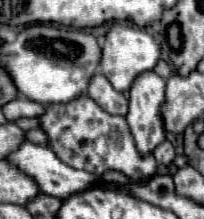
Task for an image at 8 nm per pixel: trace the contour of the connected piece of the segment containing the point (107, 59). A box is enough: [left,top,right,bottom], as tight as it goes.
[100,26,162,92]

